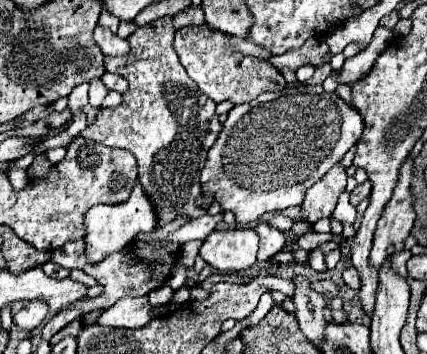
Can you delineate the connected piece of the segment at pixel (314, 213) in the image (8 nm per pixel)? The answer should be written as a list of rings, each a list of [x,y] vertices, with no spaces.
[[[335,165],[321,177],[305,195],[305,201],[301,205],[301,219],[317,223],[323,217],[331,217],[333,209],[337,205],[339,195],[345,191],[347,185],[347,173],[341,165]]]

